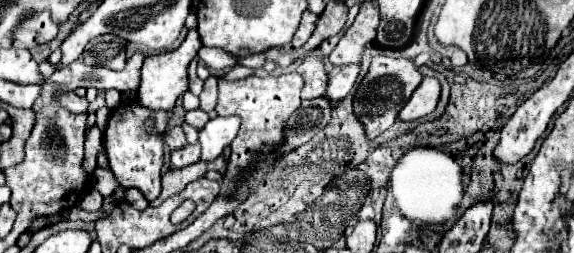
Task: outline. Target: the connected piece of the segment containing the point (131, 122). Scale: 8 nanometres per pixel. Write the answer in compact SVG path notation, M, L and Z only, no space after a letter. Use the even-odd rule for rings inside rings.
M136 98L122 100L110 112L110 120L104 130L104 150L108 156L110 170L122 188L138 188L148 202L158 198L160 194L160 168L164 164L164 142L162 134L166 132L166 124L172 118L172 112L164 110L148 110L140 106ZM146 120L154 120L154 128L146 130Z

